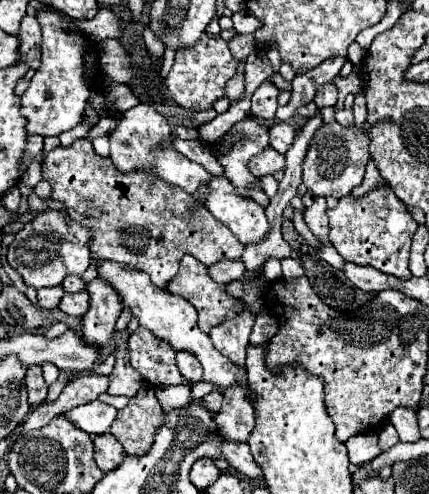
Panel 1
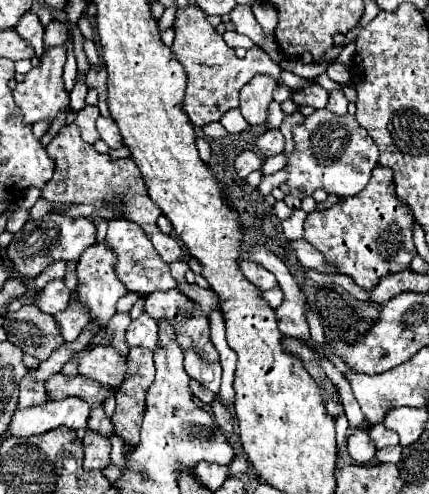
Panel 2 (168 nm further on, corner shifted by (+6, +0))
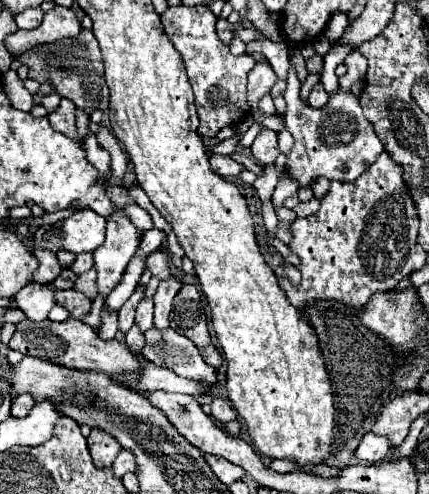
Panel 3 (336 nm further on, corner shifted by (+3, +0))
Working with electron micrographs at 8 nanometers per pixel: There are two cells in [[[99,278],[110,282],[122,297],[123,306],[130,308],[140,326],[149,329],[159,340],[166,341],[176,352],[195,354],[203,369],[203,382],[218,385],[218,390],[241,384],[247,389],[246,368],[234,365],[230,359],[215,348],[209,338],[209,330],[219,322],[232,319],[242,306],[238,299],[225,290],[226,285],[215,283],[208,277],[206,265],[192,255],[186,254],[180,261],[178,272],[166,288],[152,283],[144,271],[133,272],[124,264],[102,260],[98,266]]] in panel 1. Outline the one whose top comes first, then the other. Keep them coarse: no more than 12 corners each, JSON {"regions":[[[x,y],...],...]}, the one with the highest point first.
{"regions":[[[186,254],[166,286],[195,307],[203,333],[242,306]],[[102,260],[140,326],[176,352],[195,354],[203,382],[241,384],[234,365],[198,327],[195,307],[144,271]]]}

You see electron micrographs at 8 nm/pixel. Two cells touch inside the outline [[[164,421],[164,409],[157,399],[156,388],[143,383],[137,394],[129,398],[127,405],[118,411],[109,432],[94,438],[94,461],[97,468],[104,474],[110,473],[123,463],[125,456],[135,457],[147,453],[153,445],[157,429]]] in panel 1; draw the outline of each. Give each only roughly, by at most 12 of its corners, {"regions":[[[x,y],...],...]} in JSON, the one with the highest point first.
{"regions":[[[143,383],[109,432],[126,456],[147,453],[164,421],[156,388]],[[110,432],[93,440],[94,461],[104,474],[119,467],[125,448]]]}

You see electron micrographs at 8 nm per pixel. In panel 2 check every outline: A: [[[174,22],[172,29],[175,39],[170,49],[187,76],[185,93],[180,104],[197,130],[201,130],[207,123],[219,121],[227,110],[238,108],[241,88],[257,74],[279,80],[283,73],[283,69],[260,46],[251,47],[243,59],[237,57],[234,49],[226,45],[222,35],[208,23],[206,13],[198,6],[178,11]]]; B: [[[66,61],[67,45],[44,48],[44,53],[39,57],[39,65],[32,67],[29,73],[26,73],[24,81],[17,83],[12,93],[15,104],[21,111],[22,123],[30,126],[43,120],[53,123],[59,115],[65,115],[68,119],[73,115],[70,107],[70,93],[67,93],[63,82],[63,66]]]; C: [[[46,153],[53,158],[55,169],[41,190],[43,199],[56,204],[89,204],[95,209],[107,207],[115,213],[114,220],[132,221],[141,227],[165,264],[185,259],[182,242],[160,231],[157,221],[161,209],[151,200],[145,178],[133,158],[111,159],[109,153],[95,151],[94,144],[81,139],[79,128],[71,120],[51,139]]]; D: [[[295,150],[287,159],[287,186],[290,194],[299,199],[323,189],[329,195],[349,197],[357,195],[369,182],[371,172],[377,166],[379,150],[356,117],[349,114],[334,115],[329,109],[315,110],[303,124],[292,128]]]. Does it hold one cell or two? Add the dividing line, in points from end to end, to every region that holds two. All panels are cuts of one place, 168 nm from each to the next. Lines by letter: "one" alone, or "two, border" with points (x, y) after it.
A: one
B: one
C: one
D: one

